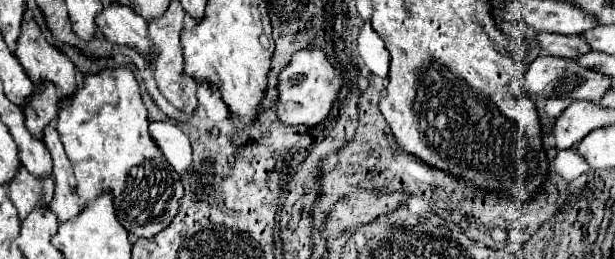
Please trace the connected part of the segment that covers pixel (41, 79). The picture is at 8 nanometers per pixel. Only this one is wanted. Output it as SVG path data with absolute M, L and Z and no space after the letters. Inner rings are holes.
M26 17L24 23L22 23L22 33L20 33L20 39L18 39L18 49L16 49L16 57L20 61L20 65L24 67L26 75L30 77L30 81L40 89L44 83L54 83L56 89L60 91L60 97L62 99L70 99L74 93L76 93L76 79L74 79L74 65L72 61L60 53L58 47L50 45L40 27L36 25L36 21L32 17Z

